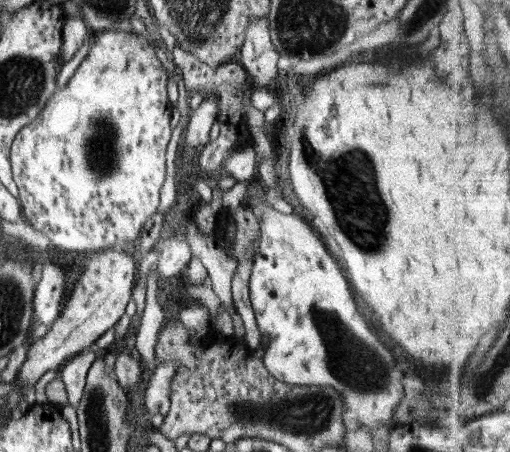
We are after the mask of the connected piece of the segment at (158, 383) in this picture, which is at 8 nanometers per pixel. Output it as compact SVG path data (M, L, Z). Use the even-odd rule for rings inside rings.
M163 361L155 367L145 393L145 409L150 413L167 415L170 410L169 389L171 380L179 368L177 361Z

